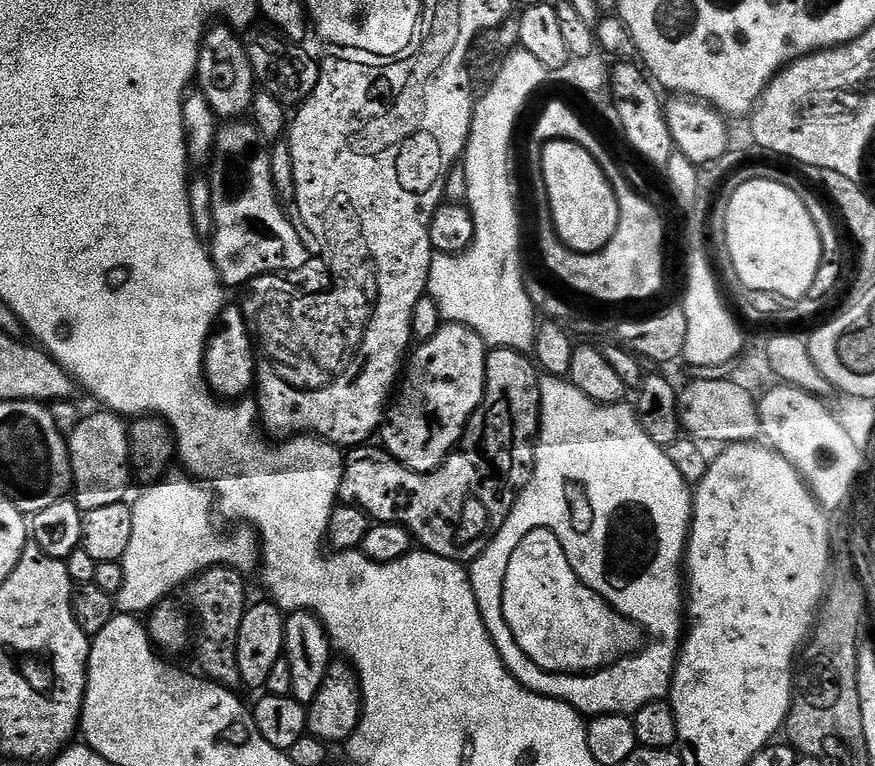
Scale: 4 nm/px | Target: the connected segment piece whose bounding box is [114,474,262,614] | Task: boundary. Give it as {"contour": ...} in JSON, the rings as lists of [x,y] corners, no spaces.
{"contour":[[[187,474],[169,475],[158,484],[149,484],[136,501],[131,501],[134,530],[123,558],[122,590],[114,598],[124,614],[151,613],[157,604],[167,601],[176,587],[187,585],[199,572],[221,566],[241,574],[257,571],[261,563],[258,536],[247,526],[223,536],[212,525],[214,500],[209,489]]]}

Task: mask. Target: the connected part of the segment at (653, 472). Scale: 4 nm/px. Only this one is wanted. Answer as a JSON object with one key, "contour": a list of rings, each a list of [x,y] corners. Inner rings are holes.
{"contour":[[[545,375],[541,379],[540,434],[536,441],[536,465],[532,471],[532,477],[530,478],[530,482],[520,491],[520,497],[516,499],[512,513],[508,515],[506,522],[496,531],[496,537],[488,543],[486,550],[480,557],[471,561],[470,564],[472,589],[476,595],[478,610],[482,614],[486,630],[490,634],[490,638],[502,658],[502,662],[510,670],[510,674],[514,674],[516,681],[523,688],[527,688],[528,691],[537,692],[539,696],[549,696],[555,700],[566,702],[570,707],[575,708],[577,712],[588,718],[595,718],[597,716],[628,716],[629,714],[634,714],[638,709],[650,702],[665,699],[672,691],[672,675],[676,669],[676,658],[678,649],[682,643],[682,633],[686,628],[686,588],[682,583],[682,565],[684,563],[684,553],[688,546],[688,529],[692,526],[693,489],[682,478],[682,474],[678,474],[678,469],[675,468],[674,462],[670,462],[667,451],[661,448],[659,444],[650,442],[650,434],[646,434],[646,430],[642,430],[635,411],[629,405],[627,408],[626,405],[627,403],[624,402],[619,404],[599,404],[598,402],[594,402],[590,398],[586,398],[586,394],[582,394],[582,390],[575,388],[572,381],[567,378]],[[533,528],[545,528],[548,531],[552,531],[557,536],[558,542],[562,544],[566,558],[569,559],[570,566],[573,567],[578,578],[590,590],[596,591],[614,611],[620,612],[625,619],[639,626],[647,635],[649,632],[657,640],[657,644],[650,645],[648,649],[645,647],[643,650],[637,651],[633,655],[625,656],[624,659],[608,667],[604,667],[599,671],[589,672],[585,675],[564,675],[562,673],[544,672],[543,669],[527,657],[526,653],[520,648],[517,648],[514,636],[510,632],[510,627],[506,624],[506,618],[503,617],[503,582],[506,578],[507,566],[510,565],[510,558],[514,554],[515,547],[522,541],[522,538],[526,537],[528,531]]]}

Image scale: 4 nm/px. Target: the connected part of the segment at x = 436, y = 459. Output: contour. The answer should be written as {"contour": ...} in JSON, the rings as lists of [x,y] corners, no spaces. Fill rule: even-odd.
{"contour":[[[451,322],[441,323],[437,333],[417,348],[417,352],[415,349],[407,357],[398,391],[386,409],[378,436],[379,439],[384,439],[384,451],[389,452],[398,463],[415,472],[433,472],[459,445],[468,426],[468,419],[476,413],[477,406],[482,402],[489,349],[477,332],[470,330],[465,324]]]}

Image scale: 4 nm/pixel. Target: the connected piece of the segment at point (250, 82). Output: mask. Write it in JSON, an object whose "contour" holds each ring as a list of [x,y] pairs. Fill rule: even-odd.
{"contour":[[[215,27],[205,31],[204,41],[200,43],[194,84],[206,102],[210,102],[210,110],[214,110],[217,118],[224,122],[236,122],[251,113],[252,99],[258,91],[256,75],[250,66],[243,39],[231,27]]]}

